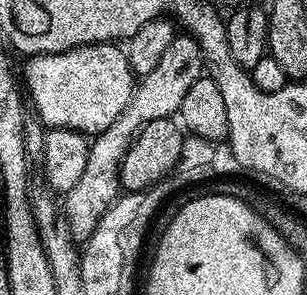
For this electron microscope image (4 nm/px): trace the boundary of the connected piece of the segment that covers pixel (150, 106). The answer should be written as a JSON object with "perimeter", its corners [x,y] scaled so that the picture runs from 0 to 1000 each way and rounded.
{"perimeter":[[[612,115],[567,119],[557,156],[544,156],[544,169],[531,169],[531,186],[518,193],[505,237],[443,275],[433,329],[427,346],[414,346],[414,359],[401,359],[401,386],[388,386],[388,400],[375,400],[375,414],[362,414],[349,441],[300,464],[283,522],[283,566],[270,576],[257,617],[244,617],[244,631],[231,631],[231,644],[205,664],[205,736],[225,759],[228,793],[244,817],[287,817],[290,797],[316,776],[329,736],[388,678],[388,654],[397,647],[394,539],[420,505],[433,464],[482,407],[547,407],[567,386],[586,383],[609,305],[635,292],[664,227],[668,180],[655,173],[642,132]]]}

